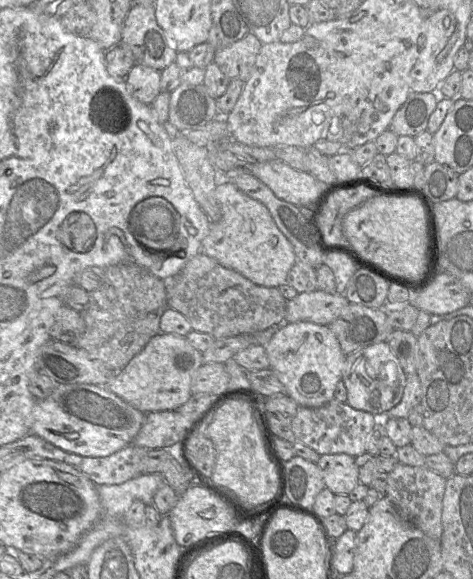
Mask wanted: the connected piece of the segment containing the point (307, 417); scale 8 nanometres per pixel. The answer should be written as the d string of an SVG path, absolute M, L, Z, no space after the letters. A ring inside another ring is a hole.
M333 398L320 407L299 406L292 420L292 430L296 441L320 455L344 453L356 457L366 452L368 437L379 426L379 421L373 414L354 409L348 403Z

